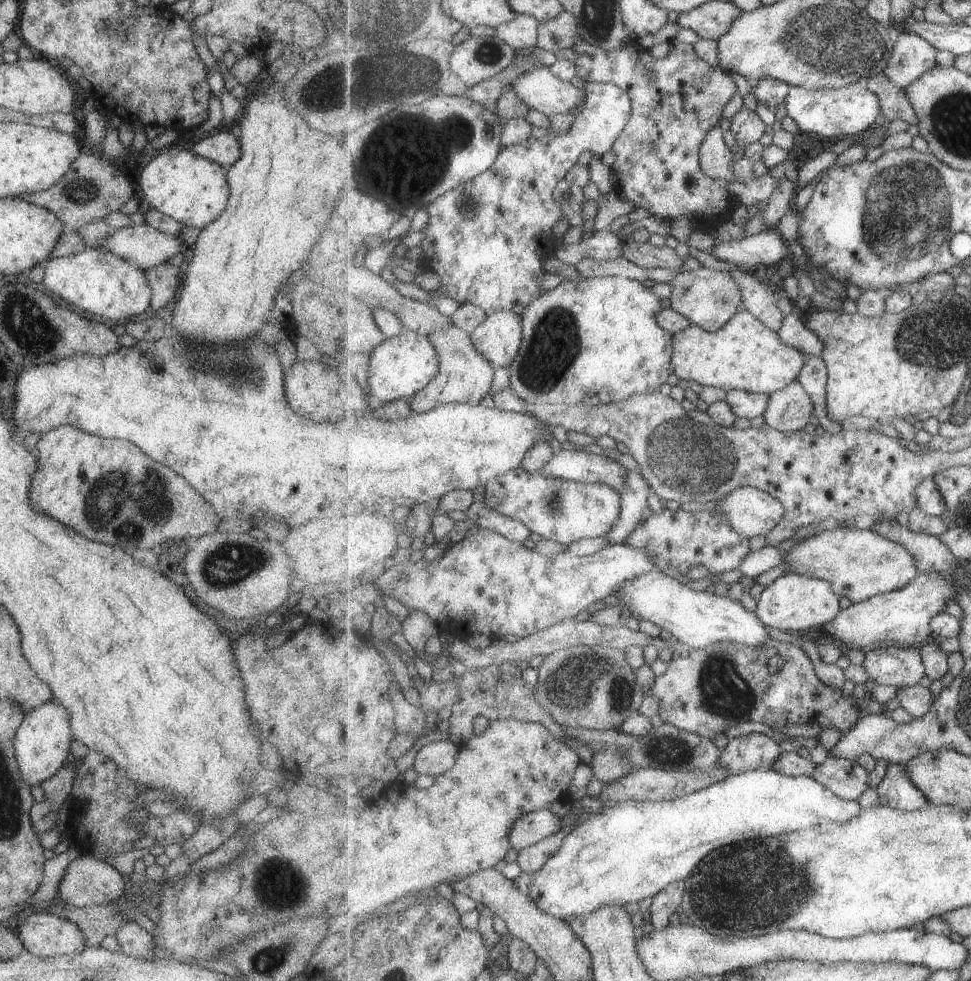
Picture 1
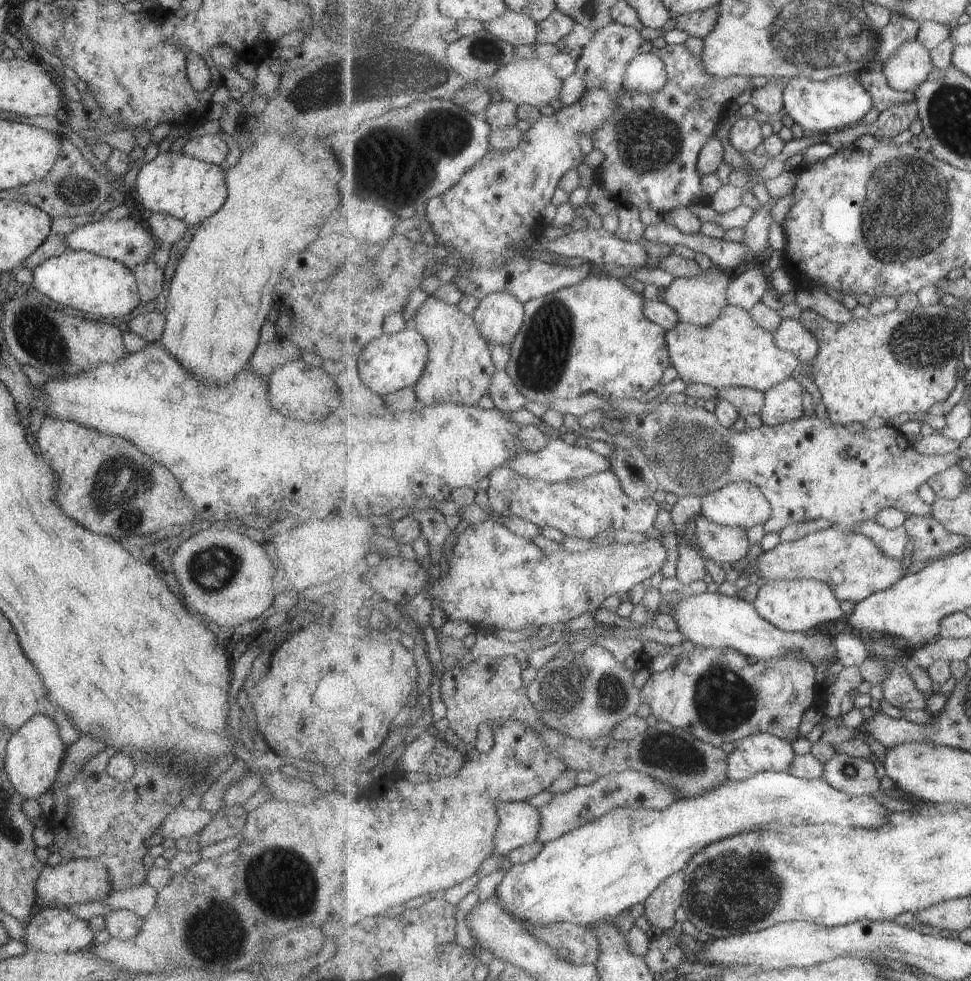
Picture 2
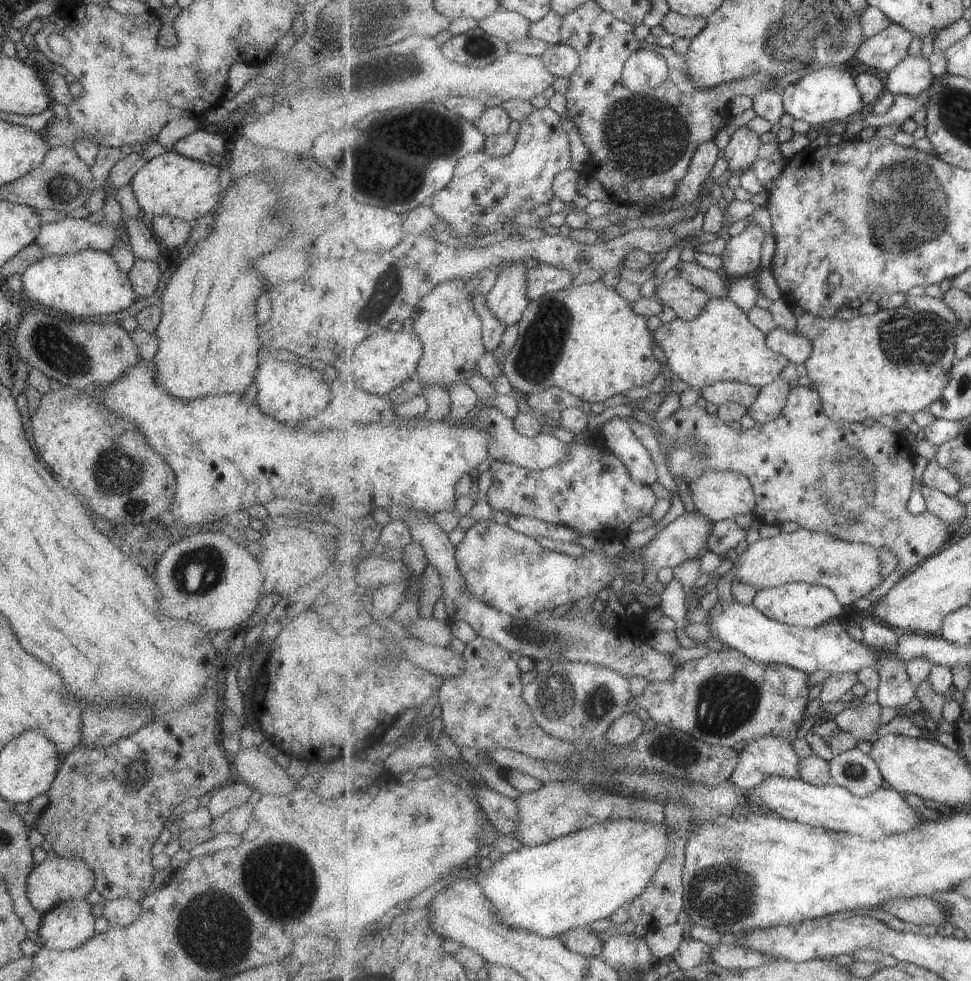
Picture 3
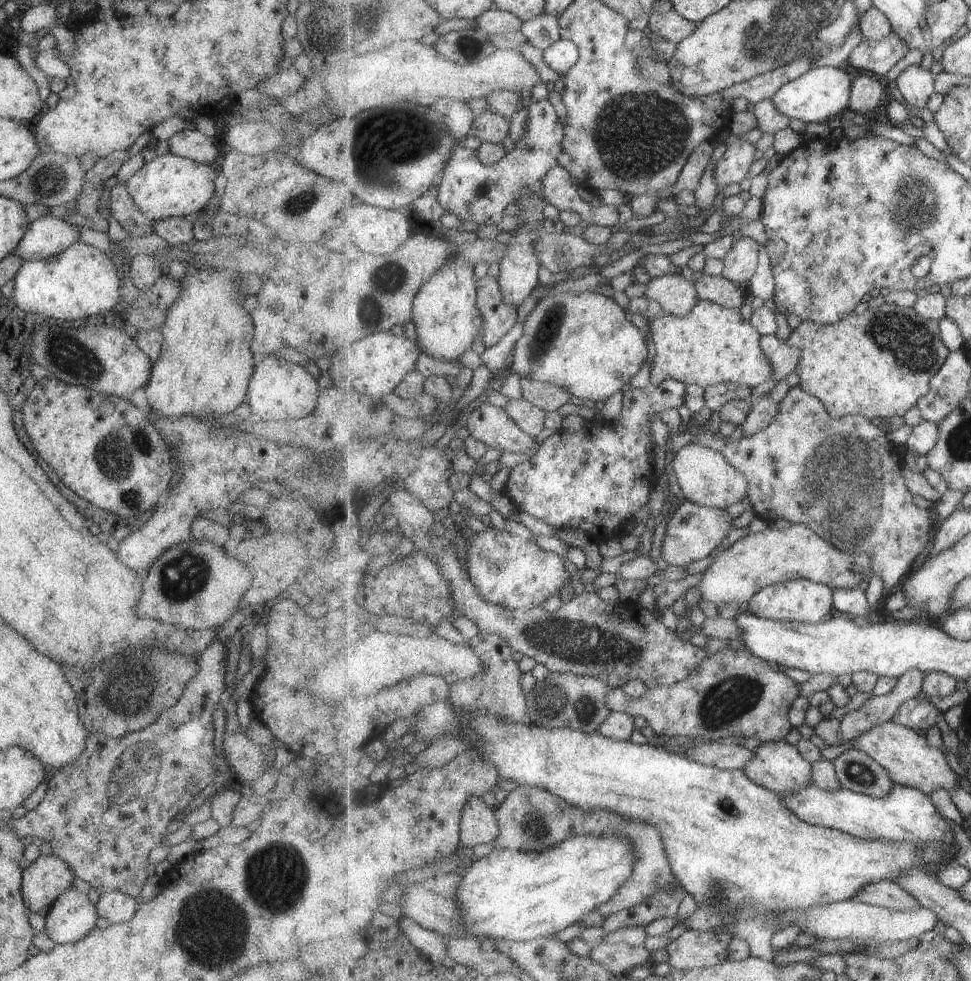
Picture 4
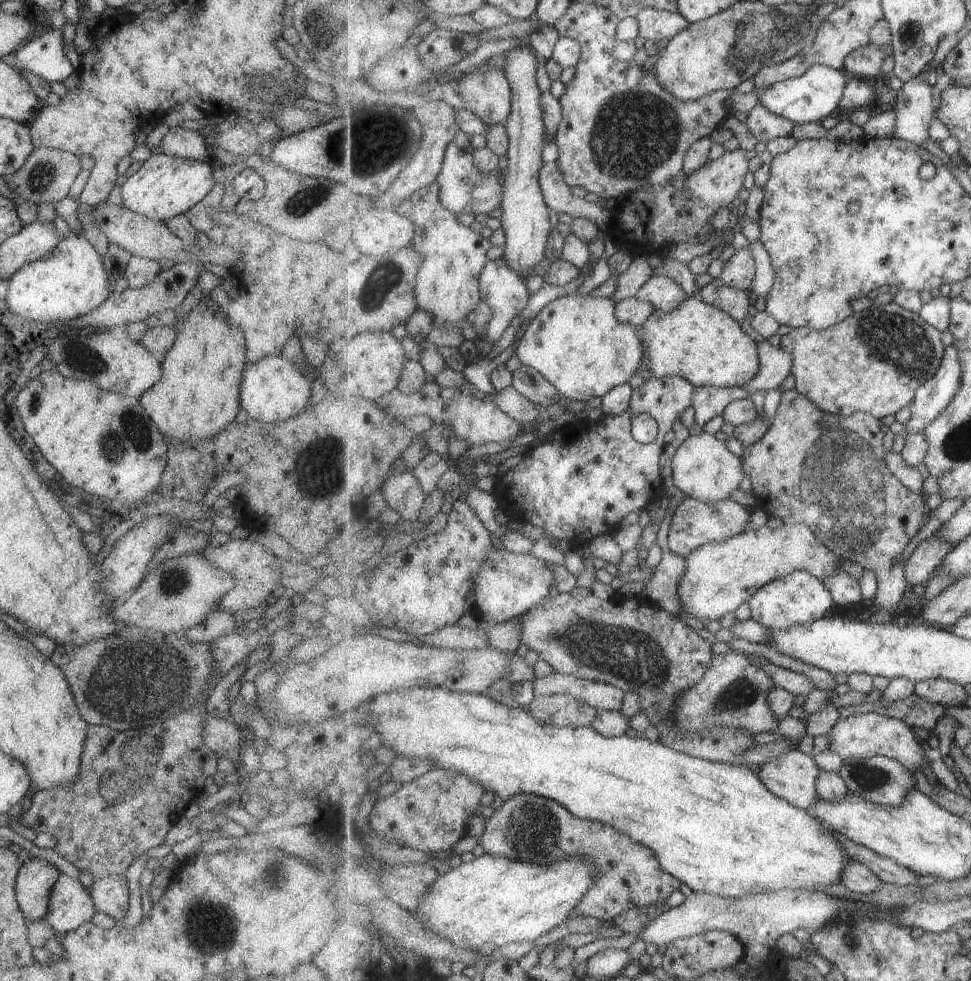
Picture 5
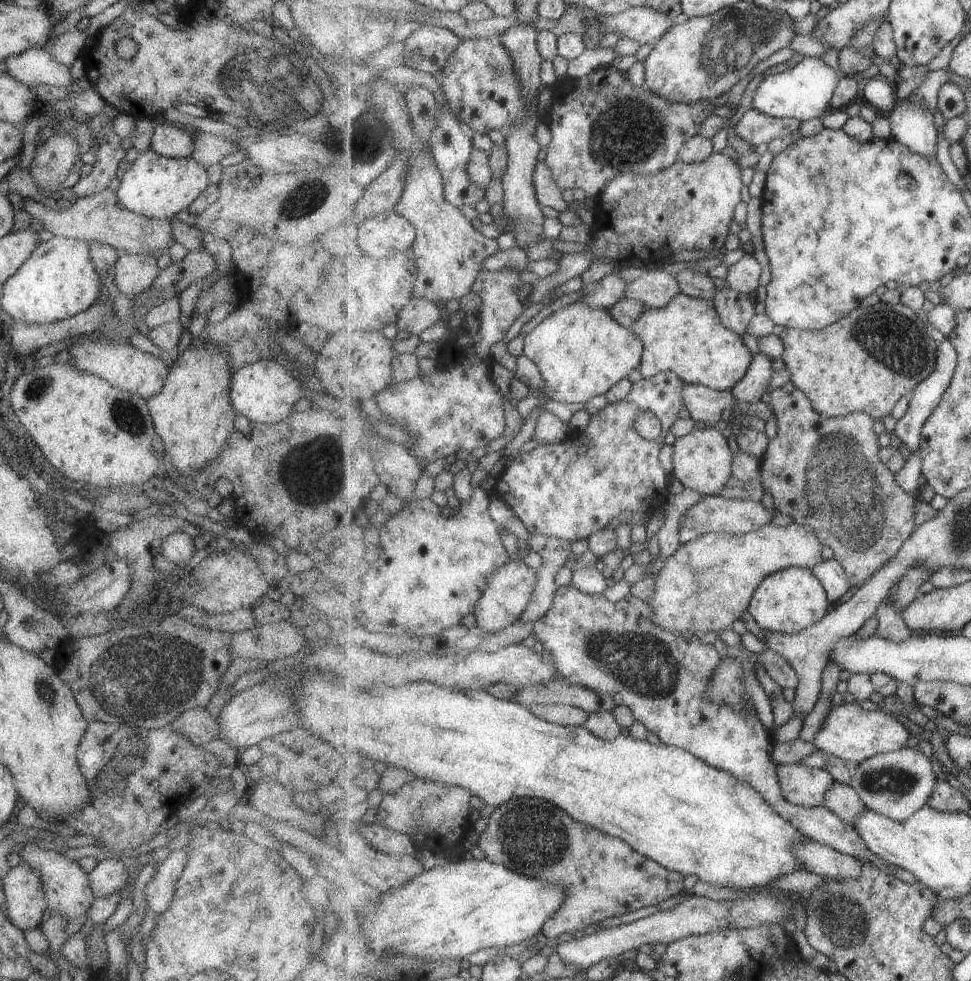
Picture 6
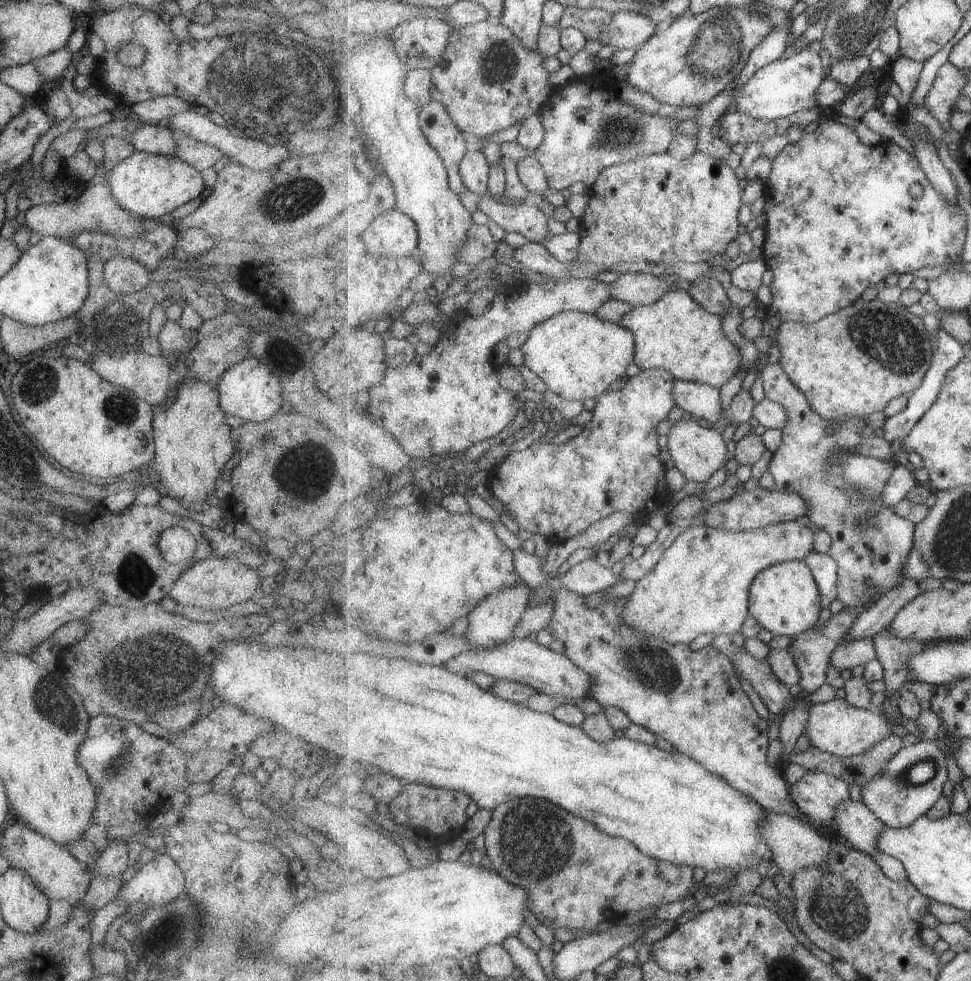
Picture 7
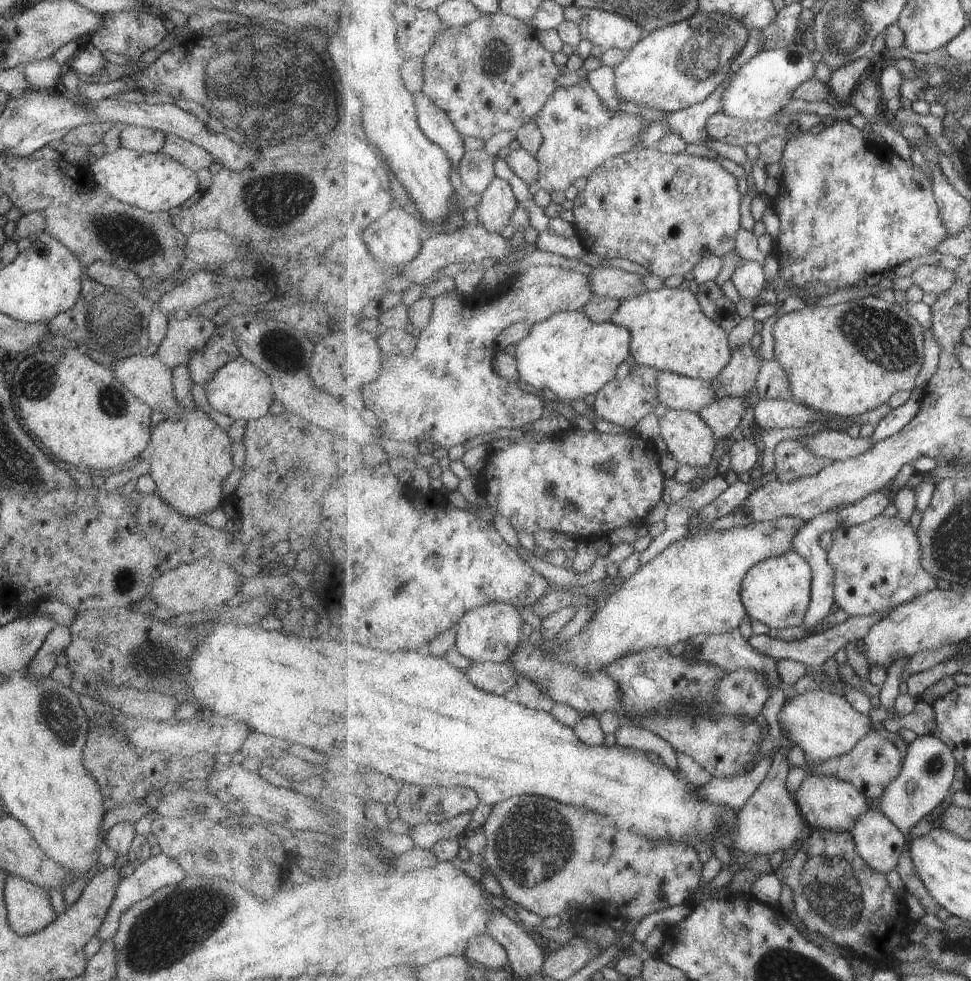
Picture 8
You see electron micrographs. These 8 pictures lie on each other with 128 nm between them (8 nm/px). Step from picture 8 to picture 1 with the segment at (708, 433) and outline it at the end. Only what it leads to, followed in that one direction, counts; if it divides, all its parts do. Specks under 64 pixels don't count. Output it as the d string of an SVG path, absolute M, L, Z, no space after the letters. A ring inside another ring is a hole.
M741 487L719 499L716 510L723 511L739 534L767 537L782 521L785 507L767 491L755 487Z

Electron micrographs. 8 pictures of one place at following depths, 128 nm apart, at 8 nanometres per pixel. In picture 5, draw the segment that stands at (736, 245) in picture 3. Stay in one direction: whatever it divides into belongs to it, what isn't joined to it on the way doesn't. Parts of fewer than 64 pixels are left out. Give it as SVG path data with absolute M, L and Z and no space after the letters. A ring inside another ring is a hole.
M748 244L739 249L726 264L721 278L729 285L741 290L751 288L756 275L756 258Z

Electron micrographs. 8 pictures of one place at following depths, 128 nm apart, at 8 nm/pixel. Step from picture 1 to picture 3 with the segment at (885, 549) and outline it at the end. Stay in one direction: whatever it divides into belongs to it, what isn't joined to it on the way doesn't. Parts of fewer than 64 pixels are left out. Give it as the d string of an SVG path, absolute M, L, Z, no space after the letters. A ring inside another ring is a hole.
M803 527L798 528L794 533L779 532L772 538L755 541L739 556L737 563L733 566L735 566L733 582L740 581L753 586L757 591L780 587L792 582L823 585L835 591L843 606L853 606L855 600L867 596L873 588L877 588L884 580L879 548L868 543L847 542L828 532L812 531Z

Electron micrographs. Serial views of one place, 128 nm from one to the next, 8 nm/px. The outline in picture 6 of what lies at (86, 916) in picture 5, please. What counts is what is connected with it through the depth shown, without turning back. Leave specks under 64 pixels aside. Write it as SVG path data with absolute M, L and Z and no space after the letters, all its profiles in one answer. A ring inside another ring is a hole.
M29 844L24 845L17 853L22 858L22 862L39 871L42 889L50 912L59 914L67 922L83 915L87 916L87 910L89 910L94 896L88 881L88 874L83 872L75 861L72 862L55 851L39 850Z

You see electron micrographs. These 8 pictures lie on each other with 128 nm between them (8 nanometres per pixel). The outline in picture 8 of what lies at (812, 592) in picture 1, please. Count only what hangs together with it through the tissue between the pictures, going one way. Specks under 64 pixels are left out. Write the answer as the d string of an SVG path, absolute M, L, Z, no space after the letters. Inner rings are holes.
M795 550L757 563L749 569L742 584L742 599L748 615L769 628L803 627L812 601L813 581L810 562Z

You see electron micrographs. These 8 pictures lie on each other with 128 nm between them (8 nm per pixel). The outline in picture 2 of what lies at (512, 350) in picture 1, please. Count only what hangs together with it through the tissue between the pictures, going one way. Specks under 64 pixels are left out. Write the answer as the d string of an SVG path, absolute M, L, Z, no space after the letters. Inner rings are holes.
M495 292L481 299L472 315L490 344L511 345L526 322L526 306L509 292Z

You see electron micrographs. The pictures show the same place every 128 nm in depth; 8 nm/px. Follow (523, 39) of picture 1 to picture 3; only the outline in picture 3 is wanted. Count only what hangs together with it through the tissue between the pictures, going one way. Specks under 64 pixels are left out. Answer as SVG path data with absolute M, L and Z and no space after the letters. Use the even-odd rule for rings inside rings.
M499 8L497 12L481 19L479 26L485 32L511 42L511 40L521 40L521 38L529 36L531 23L532 20L530 18L517 11Z

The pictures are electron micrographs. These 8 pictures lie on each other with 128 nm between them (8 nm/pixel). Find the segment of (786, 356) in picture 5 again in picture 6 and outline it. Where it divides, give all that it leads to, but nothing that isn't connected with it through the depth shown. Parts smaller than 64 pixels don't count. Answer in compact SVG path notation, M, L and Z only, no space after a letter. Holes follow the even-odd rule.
M767 353L755 354L748 373L731 390L739 403L756 403L765 396L773 376L772 359Z

